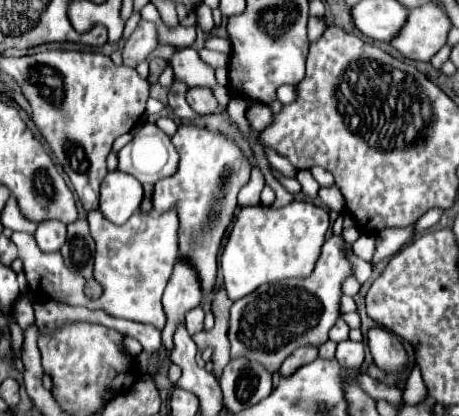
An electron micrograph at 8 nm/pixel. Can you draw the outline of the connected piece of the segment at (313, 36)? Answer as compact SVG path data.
M309 16L309 40L311 40L311 42L315 42L315 40L323 34L323 30L327 28L327 24L325 24L325 22L327 22L325 18Z

